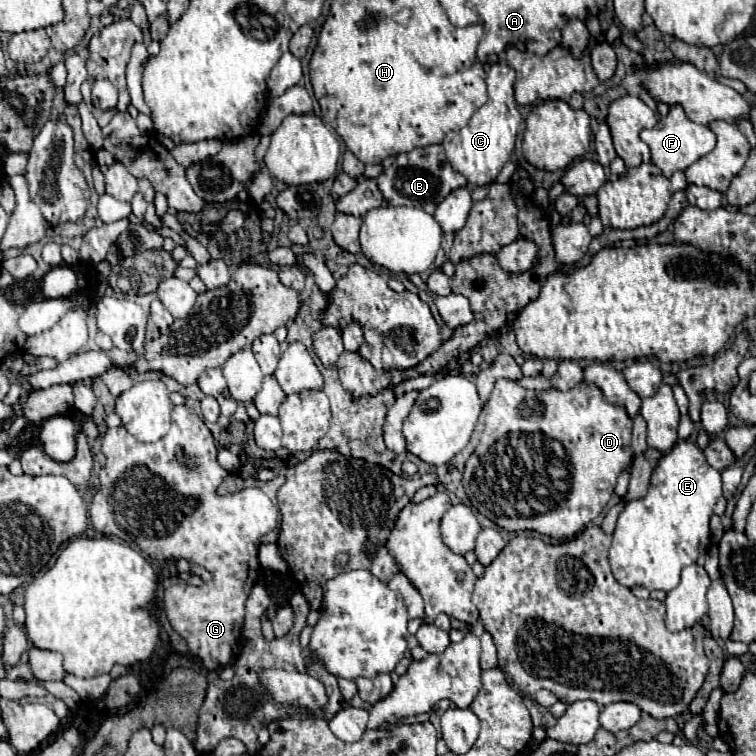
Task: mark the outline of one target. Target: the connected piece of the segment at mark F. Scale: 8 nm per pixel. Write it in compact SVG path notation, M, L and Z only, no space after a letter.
M671 105L667 117L661 117L653 129L641 131L641 139L649 145L651 159L665 173L665 177L671 177L673 171L685 171L691 163L715 147L715 133L707 125L691 121L681 105Z

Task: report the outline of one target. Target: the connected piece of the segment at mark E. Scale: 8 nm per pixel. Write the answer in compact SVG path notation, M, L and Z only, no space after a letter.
M677 441L677 445L665 453L657 465L657 469L651 475L651 485L645 495L645 499L629 501L619 515L615 533L613 533L613 545L609 551L609 563L611 571L625 587L643 585L649 591L661 589L669 591L677 585L681 569L687 565L693 565L699 555L703 555L711 543L709 533L709 519L713 515L713 505L721 497L721 475L717 469L713 469L707 461L703 451L691 443L691 441Z

